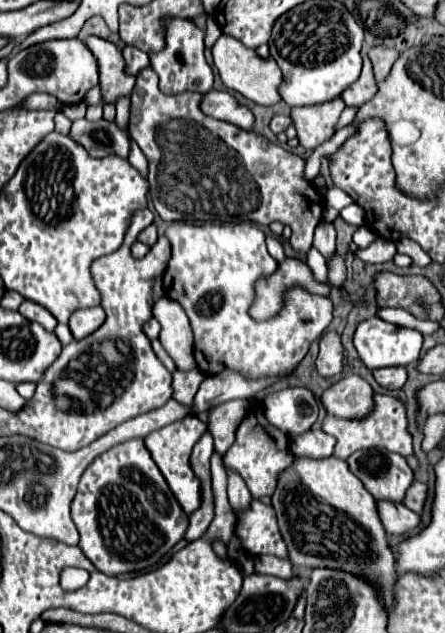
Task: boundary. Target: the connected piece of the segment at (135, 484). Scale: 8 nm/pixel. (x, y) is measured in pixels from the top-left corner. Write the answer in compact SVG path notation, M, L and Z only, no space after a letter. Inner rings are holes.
M144 440L122 442L86 468L72 500L72 520L80 532L78 546L108 576L154 566L188 530L188 514L178 506Z

